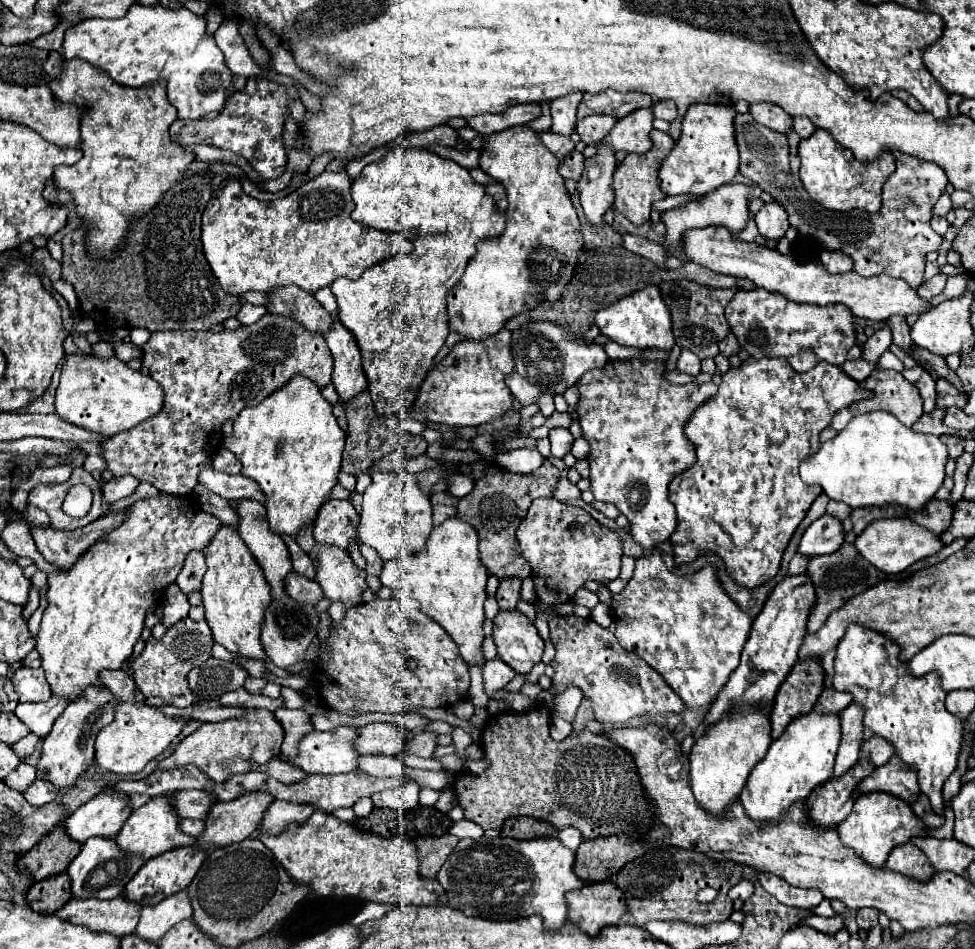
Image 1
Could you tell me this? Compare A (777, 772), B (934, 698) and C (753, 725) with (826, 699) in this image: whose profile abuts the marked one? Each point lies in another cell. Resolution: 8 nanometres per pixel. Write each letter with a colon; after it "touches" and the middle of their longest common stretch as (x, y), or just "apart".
A: touches (825, 713)
B: touches (844, 692)
C: apart

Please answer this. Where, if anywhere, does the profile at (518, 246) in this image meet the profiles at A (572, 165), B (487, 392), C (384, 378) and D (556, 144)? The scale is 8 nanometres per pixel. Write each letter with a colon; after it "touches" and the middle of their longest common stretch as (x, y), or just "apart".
A: touches (559, 172)
B: touches (485, 338)
C: touches (466, 267)
D: touches (547, 148)

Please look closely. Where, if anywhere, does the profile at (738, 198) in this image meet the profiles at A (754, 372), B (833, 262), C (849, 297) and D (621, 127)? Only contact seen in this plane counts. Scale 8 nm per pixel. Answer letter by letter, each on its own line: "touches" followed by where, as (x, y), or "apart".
A: apart
B: apart
C: touches (704, 227)
D: apart

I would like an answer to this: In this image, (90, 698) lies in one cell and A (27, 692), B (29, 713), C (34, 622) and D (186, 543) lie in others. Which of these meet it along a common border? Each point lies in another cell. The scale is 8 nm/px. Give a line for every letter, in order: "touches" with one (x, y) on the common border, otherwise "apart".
A: apart
B: touches (56, 718)
C: apart
D: touches (84, 688)

